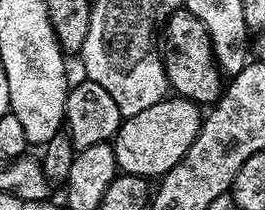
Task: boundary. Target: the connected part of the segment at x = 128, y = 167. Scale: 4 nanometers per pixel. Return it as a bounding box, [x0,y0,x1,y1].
[111,97,202,177]

